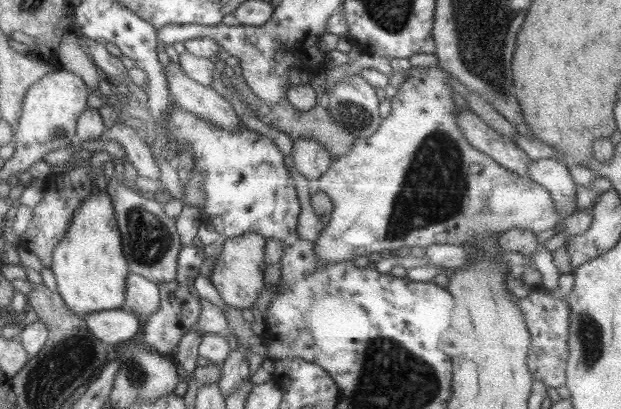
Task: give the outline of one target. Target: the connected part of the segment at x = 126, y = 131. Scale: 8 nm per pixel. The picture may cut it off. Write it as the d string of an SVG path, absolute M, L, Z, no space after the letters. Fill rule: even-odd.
M118 121L110 128L105 127L101 140L115 139L124 148L126 160L129 161L137 171L137 176L147 178L151 181L158 181L159 170L155 164L154 156L150 148L138 136L135 129L129 126L120 125Z

